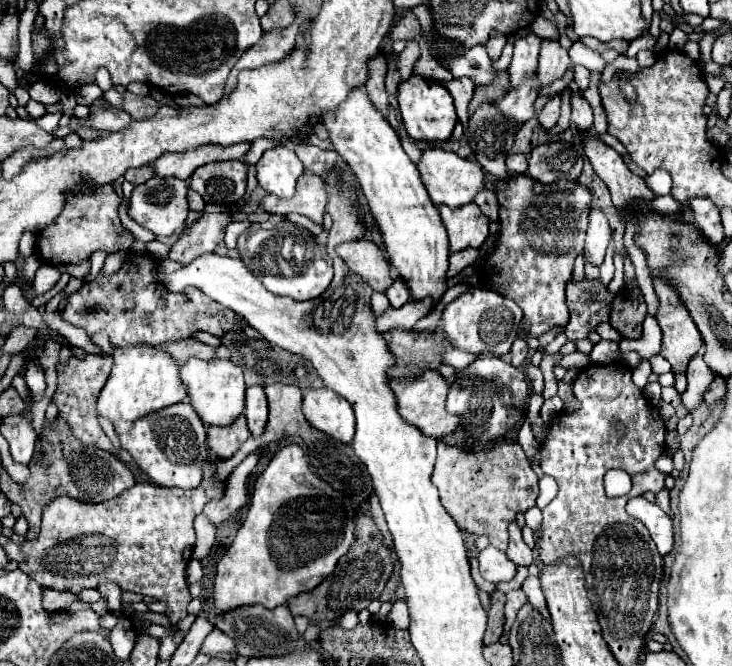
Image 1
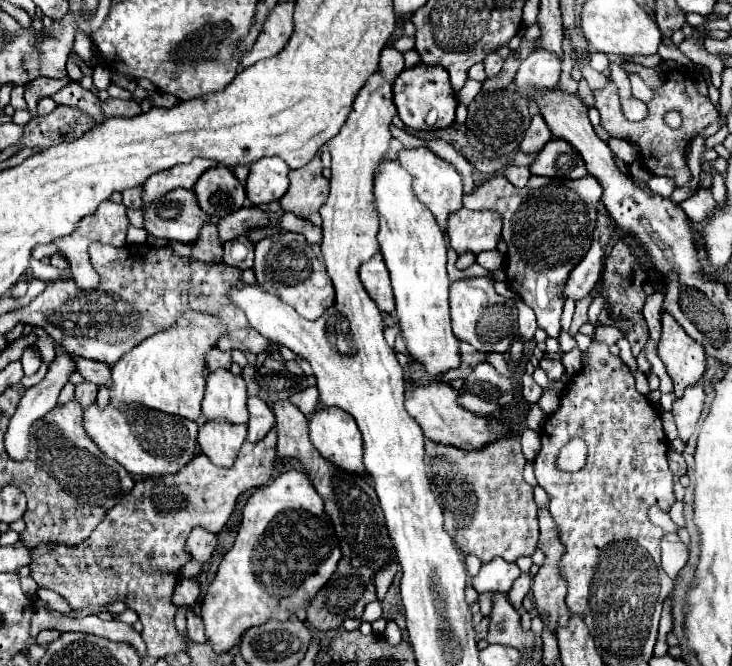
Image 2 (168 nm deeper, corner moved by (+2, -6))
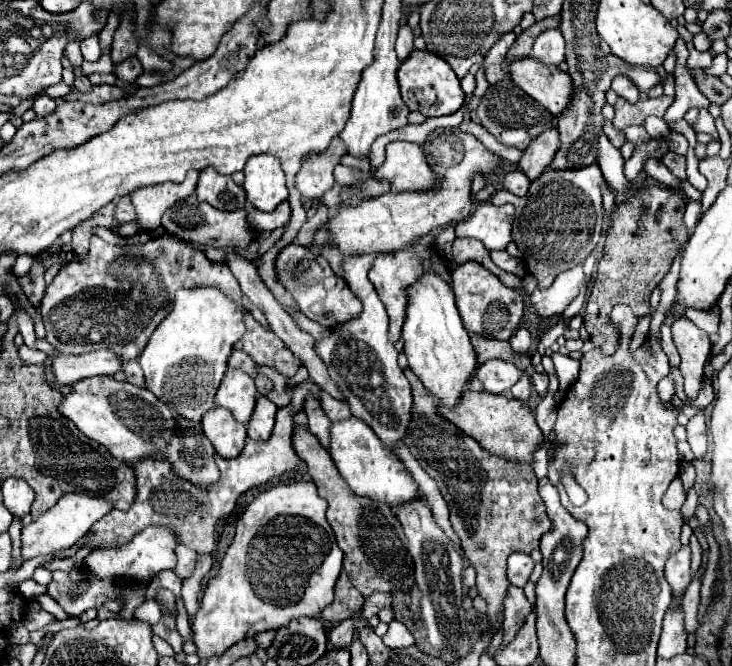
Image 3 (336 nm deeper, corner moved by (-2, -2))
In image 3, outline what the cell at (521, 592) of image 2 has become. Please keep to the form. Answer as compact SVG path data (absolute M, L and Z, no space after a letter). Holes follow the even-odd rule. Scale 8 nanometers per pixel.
M509 587L507 599L505 599L505 611L503 611L503 643L511 641L515 633L523 627L525 617L531 613L531 603L527 601L525 593L521 587Z

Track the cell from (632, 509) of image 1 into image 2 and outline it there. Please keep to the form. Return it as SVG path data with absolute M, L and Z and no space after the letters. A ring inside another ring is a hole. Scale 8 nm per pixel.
M667 533L663 537L663 543L661 543L661 559L663 559L663 571L671 579L675 579L677 573L685 567L687 559L689 559L689 551L677 535Z

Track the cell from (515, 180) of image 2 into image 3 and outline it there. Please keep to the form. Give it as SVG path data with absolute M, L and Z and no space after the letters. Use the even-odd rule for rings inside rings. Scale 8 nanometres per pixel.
M515 169L515 171L507 173L505 179L503 179L503 187L509 189L511 193L519 195L519 197L523 197L523 195L527 193L529 185L531 185L531 181L527 179L527 175L525 175L521 169Z

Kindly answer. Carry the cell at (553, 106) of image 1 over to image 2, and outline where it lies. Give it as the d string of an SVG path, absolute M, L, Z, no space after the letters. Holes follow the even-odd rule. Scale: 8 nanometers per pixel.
M537 113L535 117L533 117L533 121L531 121L531 127L527 129L527 135L525 135L525 139L521 141L521 151L523 153L539 153L541 149L543 149L543 145L551 139L553 135L551 135L551 131L549 131L549 127L545 125L545 121L543 121L543 117Z

